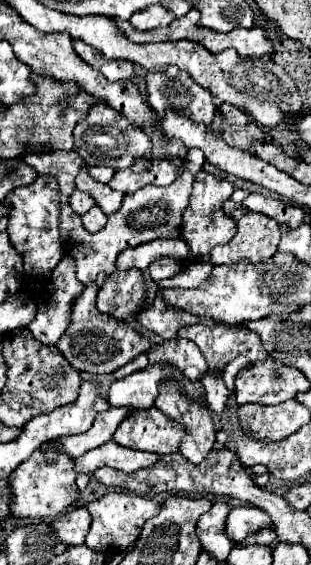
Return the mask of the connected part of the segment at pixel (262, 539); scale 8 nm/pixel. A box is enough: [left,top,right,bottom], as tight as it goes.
[242,527,276,547]

